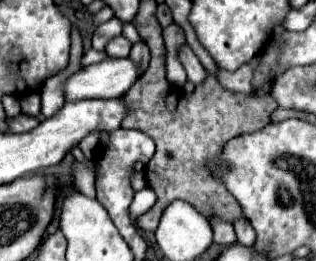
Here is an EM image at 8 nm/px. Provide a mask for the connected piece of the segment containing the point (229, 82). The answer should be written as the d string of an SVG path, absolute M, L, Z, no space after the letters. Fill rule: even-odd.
M254 58L252 62L248 62L246 66L238 68L236 72L228 72L228 70L218 70L218 82L224 86L224 88L230 88L234 92L244 92L244 94L254 94L252 86L250 86L250 80L252 80L252 72L254 72L254 66L258 64L260 58Z

